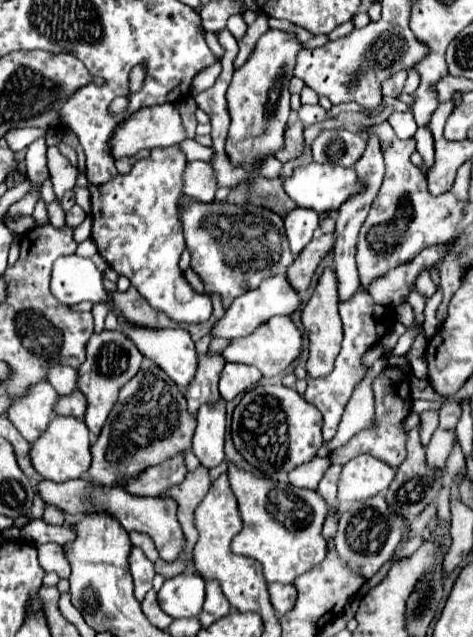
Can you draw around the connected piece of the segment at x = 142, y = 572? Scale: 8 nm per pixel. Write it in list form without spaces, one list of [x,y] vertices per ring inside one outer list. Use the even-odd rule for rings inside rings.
[[[133,547],[131,557],[129,557],[129,565],[131,565],[133,583],[135,583],[135,599],[143,601],[145,593],[151,589],[151,581],[155,575],[153,563],[143,555],[143,551],[139,547]]]

